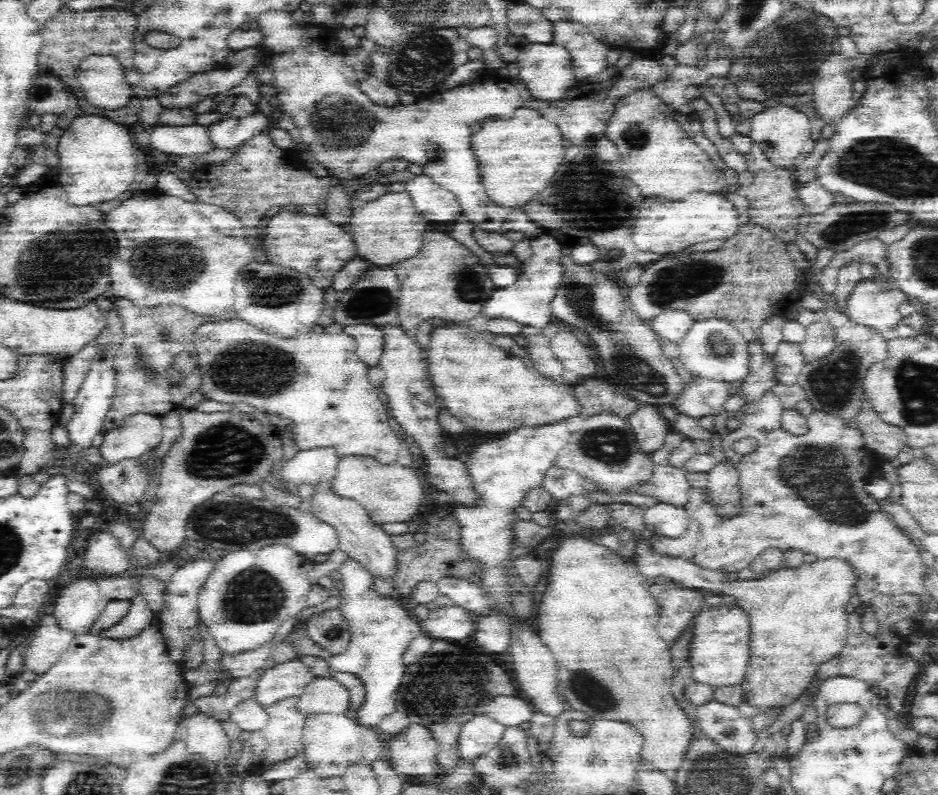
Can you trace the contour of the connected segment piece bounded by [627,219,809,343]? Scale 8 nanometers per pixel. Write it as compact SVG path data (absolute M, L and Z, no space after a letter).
M752 219L739 225L736 234L724 241L724 244L712 252L687 251L678 255L662 256L658 262L644 267L640 282L628 290L627 297L635 313L645 321L666 311L684 310L695 321L698 319L721 318L742 334L746 342L760 336L762 323L771 314L783 315L794 302L798 301L808 284L788 253L786 243L777 238L767 228L758 226Z

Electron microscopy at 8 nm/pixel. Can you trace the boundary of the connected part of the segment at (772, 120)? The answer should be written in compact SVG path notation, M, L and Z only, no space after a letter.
M778 103L774 107L765 107L749 118L751 131L749 137L758 143L766 157L778 167L792 169L796 158L801 154L806 140L810 140L811 126L809 115L799 111L788 103Z

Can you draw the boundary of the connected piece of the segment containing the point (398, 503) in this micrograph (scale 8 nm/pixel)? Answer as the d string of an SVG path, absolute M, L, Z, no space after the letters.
M348 456L340 459L330 488L335 496L358 502L368 511L374 525L380 526L388 522L406 523L416 518L418 509L425 502L421 480L412 469L402 467L398 462L383 466L369 457Z

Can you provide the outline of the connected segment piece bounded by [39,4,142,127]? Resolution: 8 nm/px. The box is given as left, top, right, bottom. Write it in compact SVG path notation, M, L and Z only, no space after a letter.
M63 4L54 18L50 18L46 24L39 27L42 45L39 52L39 65L46 67L48 72L56 74L60 81L66 85L66 89L76 94L78 105L84 114L100 114L100 116L110 119L114 118L114 122L123 126L131 127L134 122L139 121L142 98L138 97L139 102L136 102L135 96L124 108L118 108L118 110L98 109L86 100L80 88L77 70L81 63L91 55L111 55L119 61L124 70L134 69L136 27L137 15L128 11L96 9L78 12Z

